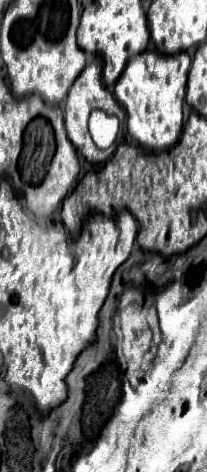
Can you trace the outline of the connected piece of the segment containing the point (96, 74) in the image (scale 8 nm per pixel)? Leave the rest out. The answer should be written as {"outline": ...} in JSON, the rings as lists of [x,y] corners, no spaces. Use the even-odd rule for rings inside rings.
{"outline":[[[100,55],[96,57],[96,61],[94,61],[90,67],[86,67],[86,69],[78,75],[78,79],[74,81],[74,85],[70,87],[70,93],[68,93],[68,97],[66,97],[64,121],[66,121],[68,137],[70,137],[70,141],[74,143],[74,147],[82,153],[82,157],[86,157],[86,159],[92,161],[92,163],[104,163],[104,161],[108,161],[108,159],[114,155],[118,143],[114,143],[114,145],[108,147],[108,149],[98,149],[98,147],[94,145],[94,141],[92,141],[92,137],[90,137],[90,131],[88,131],[88,119],[90,119],[90,113],[92,113],[94,109],[102,109],[102,111],[106,111],[106,113],[114,113],[114,115],[120,119],[122,125],[126,123],[126,113],[124,113],[124,109],[118,105],[118,101],[114,101],[114,95],[106,89],[104,81],[102,81],[102,57],[100,57]]]}

